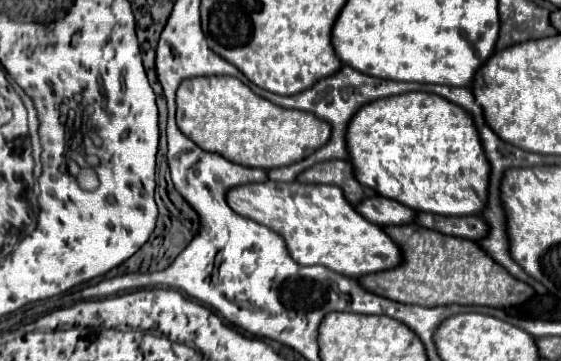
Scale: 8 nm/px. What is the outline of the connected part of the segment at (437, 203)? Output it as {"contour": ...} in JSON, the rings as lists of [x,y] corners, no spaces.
{"contour":[[[407,92],[361,106],[347,124],[345,144],[363,186],[417,212],[481,214],[487,204],[489,162],[471,116],[429,92]]]}

